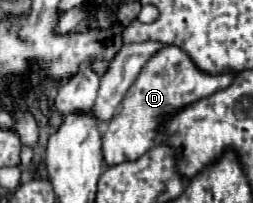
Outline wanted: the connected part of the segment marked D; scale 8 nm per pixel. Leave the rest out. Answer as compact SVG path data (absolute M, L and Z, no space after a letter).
M163 45L159 51L155 51L155 55L151 55L151 59L141 69L139 77L135 79L135 83L131 85L131 89L127 91L121 103L121 111L107 123L103 135L105 163L107 165L123 163L127 159L137 159L139 155L149 151L159 141L163 133L163 121L167 117L227 87L233 81L233 77L235 77L233 73L217 75L217 77L205 75L193 65L193 61L185 51L181 51L175 45L167 45L167 47Z

